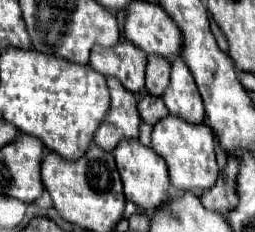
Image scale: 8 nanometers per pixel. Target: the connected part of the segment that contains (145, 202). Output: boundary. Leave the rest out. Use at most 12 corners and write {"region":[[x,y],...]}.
{"region":[[139,139],[113,157],[127,201],[155,209],[169,199],[165,159]]}

